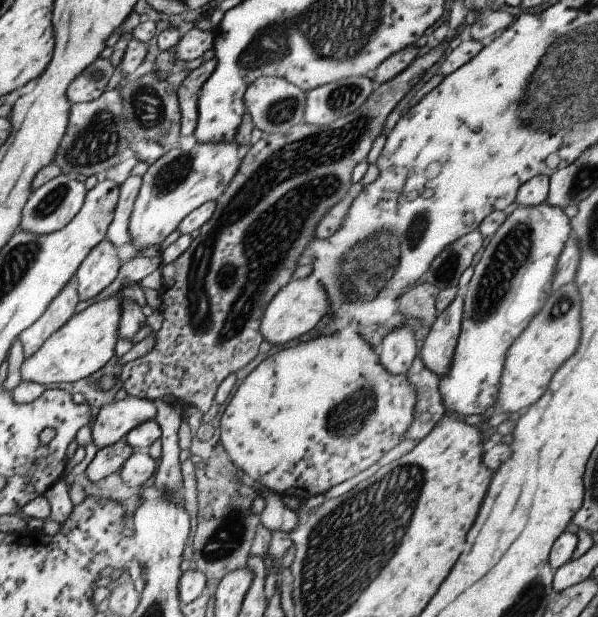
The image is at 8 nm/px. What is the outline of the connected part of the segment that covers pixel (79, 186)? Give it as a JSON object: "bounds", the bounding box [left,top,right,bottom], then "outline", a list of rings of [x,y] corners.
{"bounds":[18,175,86,234],"outline":[[[58,175],[33,190],[30,198],[26,200],[22,212],[20,212],[20,224],[18,230],[32,232],[32,234],[50,234],[60,230],[78,210],[83,203],[86,188],[82,182],[75,180],[74,177]]]}

